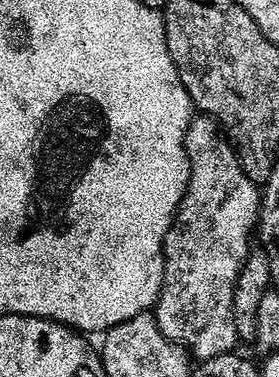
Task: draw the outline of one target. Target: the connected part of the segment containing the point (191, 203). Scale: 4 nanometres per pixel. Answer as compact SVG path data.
M202 113L196 114L194 118L192 118L191 124L187 126L183 144L185 145L185 153L189 157L191 172L189 173L187 192L183 194L183 199L179 202L175 220L171 222L171 228L165 233L165 241L163 242L163 284L161 285L159 300L155 302L153 308L153 314L155 324L159 326L161 333L166 339L172 339L174 343L178 343L180 347L186 350L192 360L202 361L212 359L218 355L226 355L236 350L235 343L237 344L239 334L235 328L235 318L233 317L233 289L237 285L237 277L241 273L241 265L247 260L249 254L247 238L249 238L250 235L252 238L253 228L257 223L261 191L256 183L249 181L249 177L245 177L245 173L239 164L239 156L235 154L234 147L221 138L221 128L211 116Z

